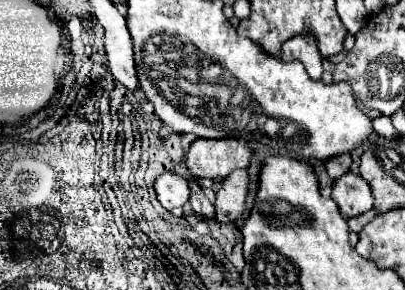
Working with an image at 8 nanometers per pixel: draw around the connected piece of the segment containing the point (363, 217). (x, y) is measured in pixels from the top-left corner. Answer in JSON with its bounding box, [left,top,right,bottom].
[347,210,375,232]

